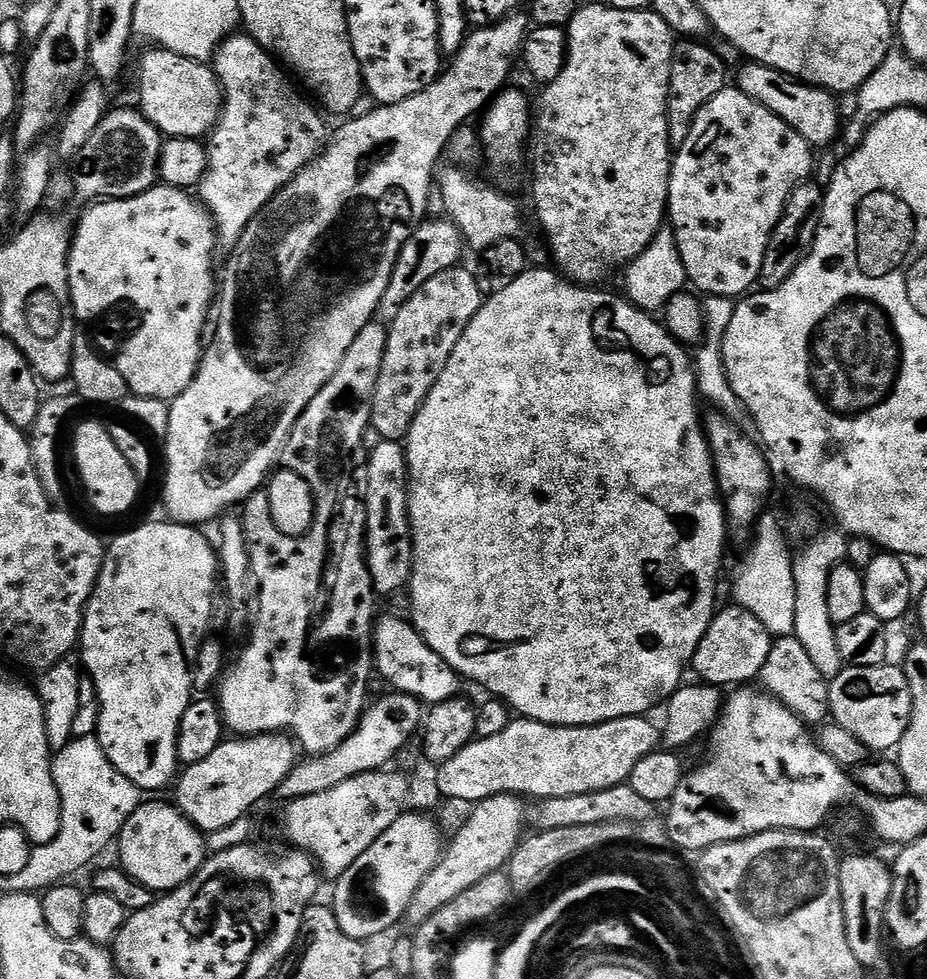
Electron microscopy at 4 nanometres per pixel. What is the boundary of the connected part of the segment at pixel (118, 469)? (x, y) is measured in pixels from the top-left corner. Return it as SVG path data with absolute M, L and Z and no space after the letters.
M88 420L76 428L72 436L72 452L76 455L76 468L80 471L80 480L92 499L92 504L104 516L120 516L128 512L136 504L136 495L142 488L134 470L130 470L130 462L118 446L114 446L114 438L110 438L107 427L96 420Z

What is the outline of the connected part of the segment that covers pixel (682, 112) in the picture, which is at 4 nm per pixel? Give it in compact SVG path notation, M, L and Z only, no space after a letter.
M684 38L673 47L668 91L668 140L673 149L683 146L698 110L702 110L710 98L717 96L729 80L729 69L707 43Z

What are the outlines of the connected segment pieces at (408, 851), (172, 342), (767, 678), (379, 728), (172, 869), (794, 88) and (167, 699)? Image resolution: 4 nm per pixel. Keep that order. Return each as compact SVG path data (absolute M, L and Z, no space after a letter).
M411 810L405 811L392 826L344 874L335 881L336 893L330 899L330 907L342 926L342 934L361 942L368 942L371 936L388 932L399 920L408 914L410 898L418 891L418 886L434 870L434 866L444 855L445 837L440 837L440 828L428 816L419 816Z
M169 184L154 186L125 200L101 200L89 208L92 209L81 218L80 225L75 225L72 249L68 252L72 310L77 321L92 322L108 300L120 300L120 296L136 300L136 304L148 312L148 324L139 324L132 344L128 344L128 349L115 357L116 369L122 378L126 378L131 395L171 402L196 377L205 343L204 327L208 324L208 311L214 308L218 276L212 273L212 259L218 249L218 237L212 216L195 195L183 188L172 188Z
M794 634L777 637L773 641L770 655L766 658L766 664L760 671L758 678L760 683L762 682L761 687L769 695L773 695L777 700L782 701L785 707L806 724L818 726L829 719L829 683L818 668L814 666L810 654L807 654Z
M397 691L388 695L392 696L384 696L381 700L373 699L365 707L364 715L360 717L360 723L352 731L350 738L346 738L346 742L339 744L333 752L305 759L305 764L304 761L297 763L280 783L278 796L281 796L282 801L289 802L330 790L354 775L387 769L391 765L388 763L407 746L408 739L415 732L417 735L422 724L422 705L419 700Z
M141 803L138 810L134 810L134 814L130 814L130 818L122 826L118 837L118 845L120 844L120 861L119 867L128 873L132 880L136 880L142 886L149 888L150 891L157 894L167 894L181 888L181 886L190 878L194 878L194 874L198 874L198 870L203 866L206 859L206 836L195 827L187 818L177 811L171 804L148 804Z
M751 62L741 63L735 69L734 84L742 94L746 94L746 98L754 98L758 106L766 106L766 110L778 114L778 118L782 118L786 126L802 134L802 138L806 138L806 142L811 144L813 149L820 150L827 144L841 139L842 120L840 124L837 97L825 88L816 88L813 84L805 84L803 80L787 76L784 72L774 70L770 66Z
M167 523L144 524L141 528L132 528L129 532L122 533L113 544L107 545L104 564L100 567L100 576L96 580L87 606L84 607L84 626L80 629L78 645L78 656L82 661L83 671L92 680L99 696L100 721L97 722L95 737L100 741L102 750L106 750L106 758L110 758L110 762L114 762L116 769L122 774L126 774L126 778L130 778L130 782L134 782L134 786L138 786L141 793L144 794L156 792L159 788L166 787L168 783L169 787L177 779L176 743L178 742L178 730L182 722L182 714L186 714L186 710L194 699L192 665L196 663L200 647L210 635L208 627L212 624L212 591L218 588L218 552L213 541L211 544L200 533L203 531L199 527L191 524Z

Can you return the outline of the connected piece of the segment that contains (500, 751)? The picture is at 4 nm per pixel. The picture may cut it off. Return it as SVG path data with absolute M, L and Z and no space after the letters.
M647 715L618 718L601 724L567 728L561 724L543 724L537 720L516 718L494 737L473 739L471 744L458 750L454 758L439 765L436 772L436 788L452 800L479 802L491 796L518 796L521 798L566 798L574 794L590 794L614 788L632 777L634 766L651 752L657 751L662 732L648 721Z

